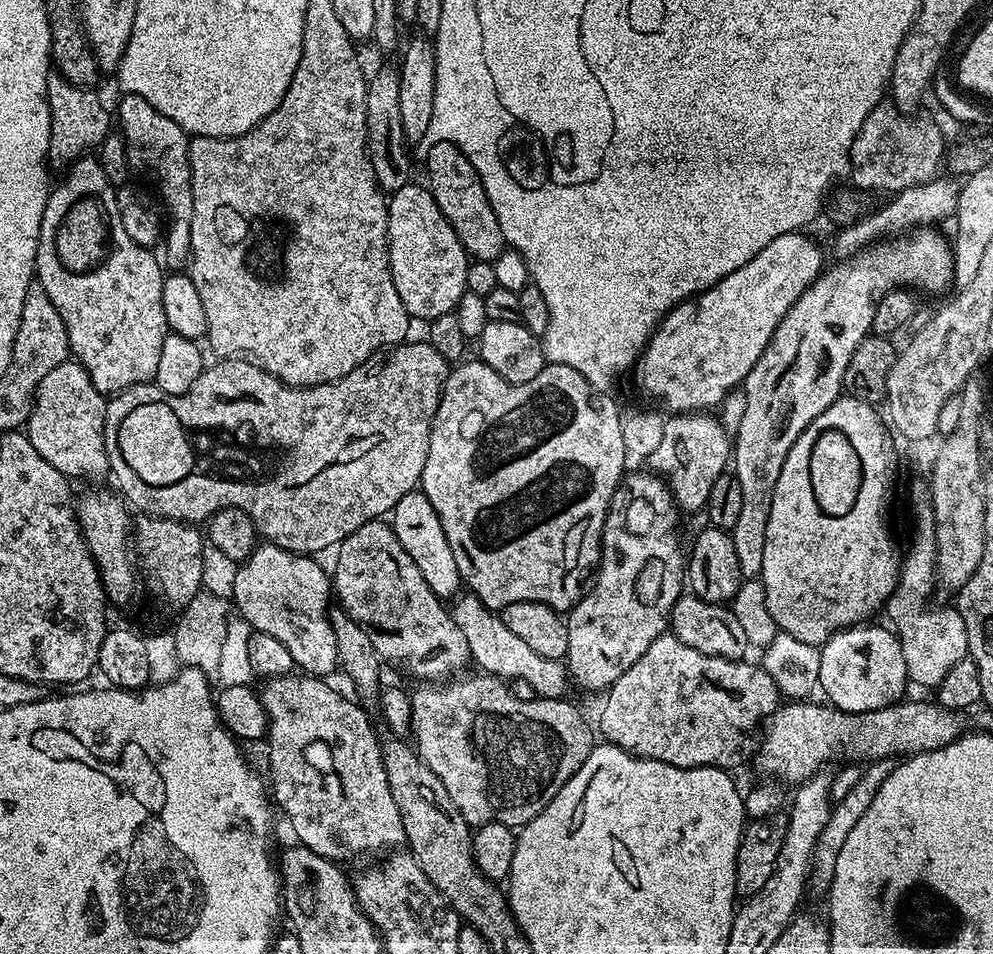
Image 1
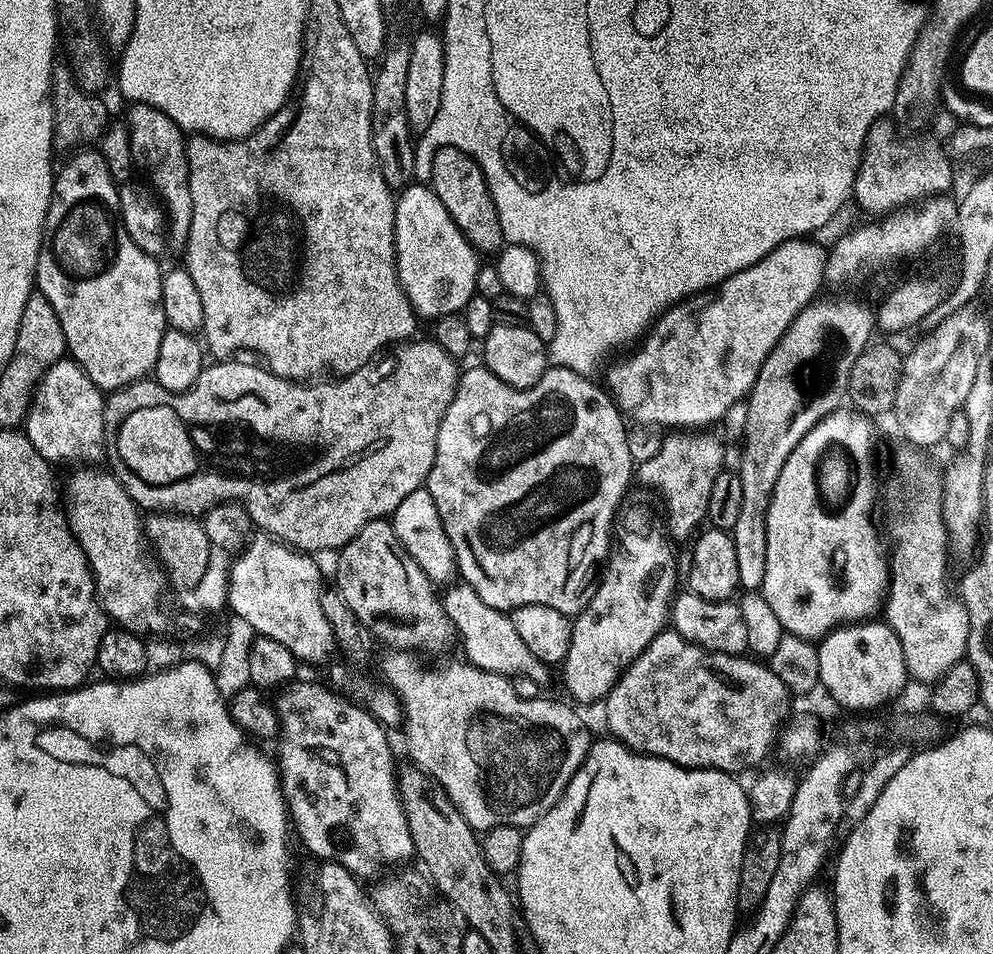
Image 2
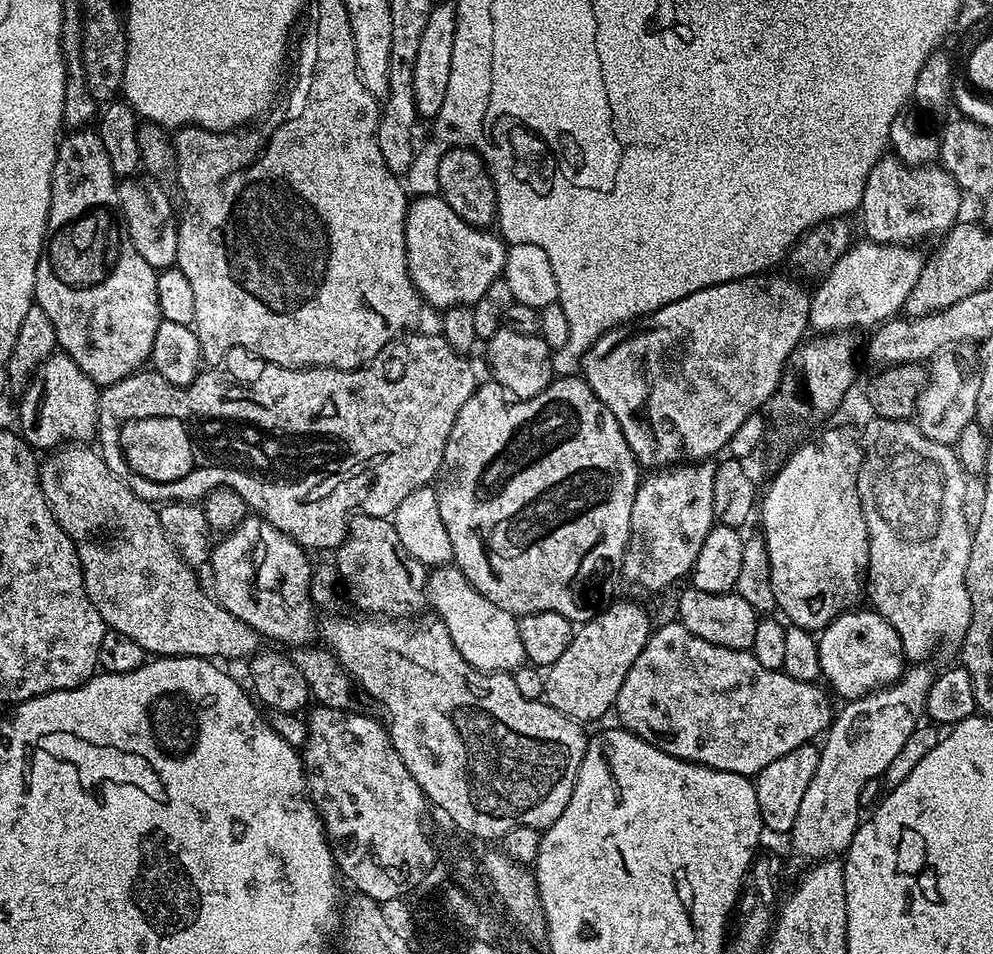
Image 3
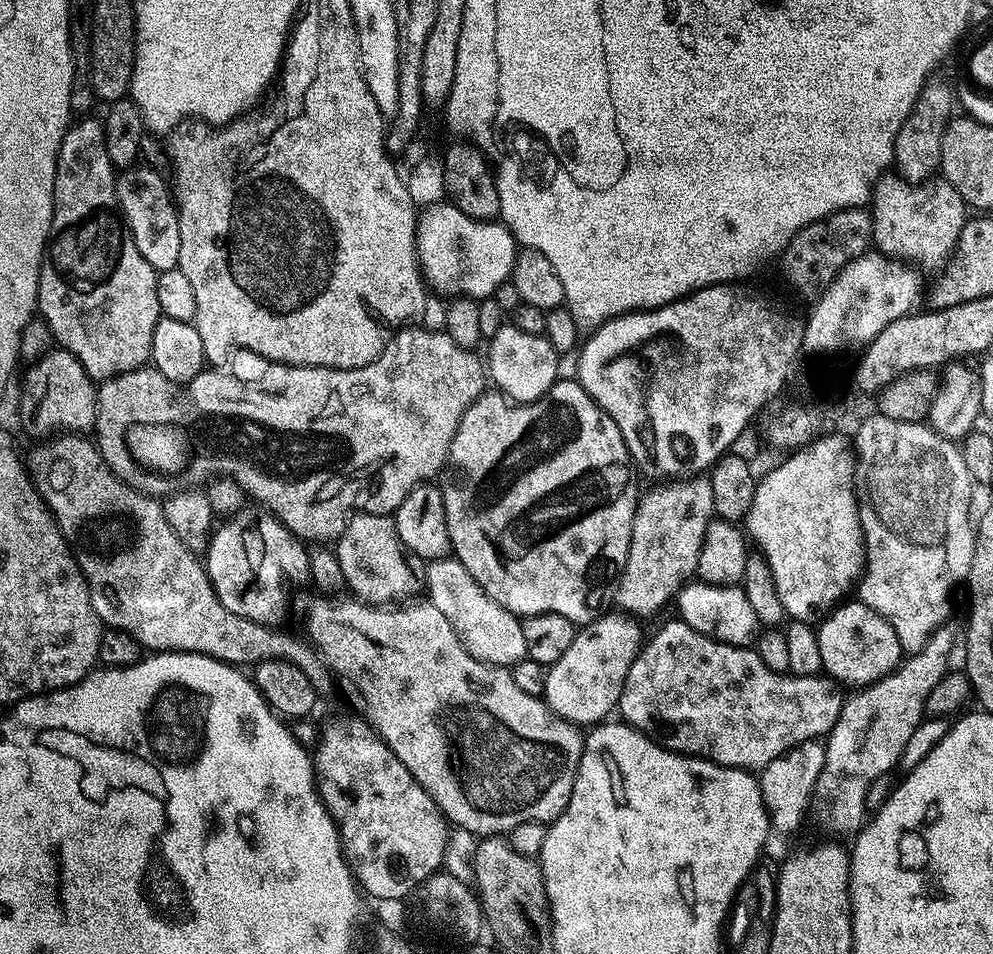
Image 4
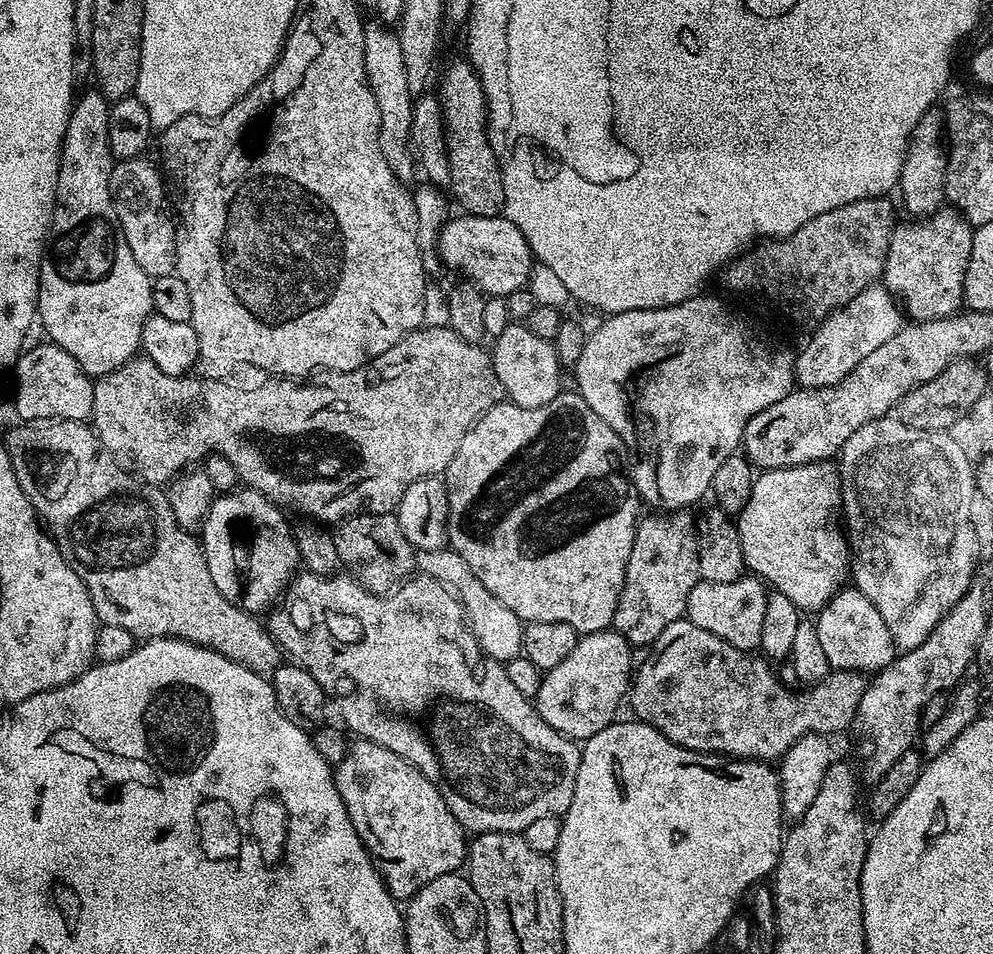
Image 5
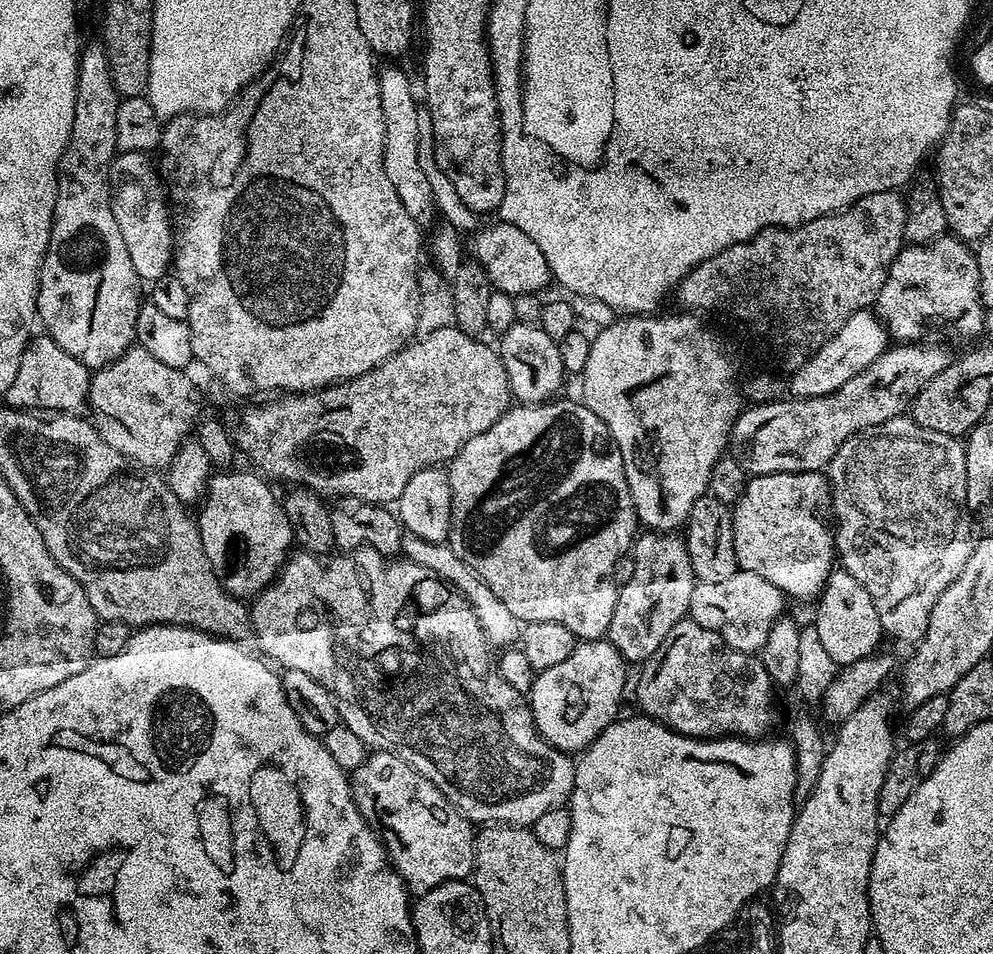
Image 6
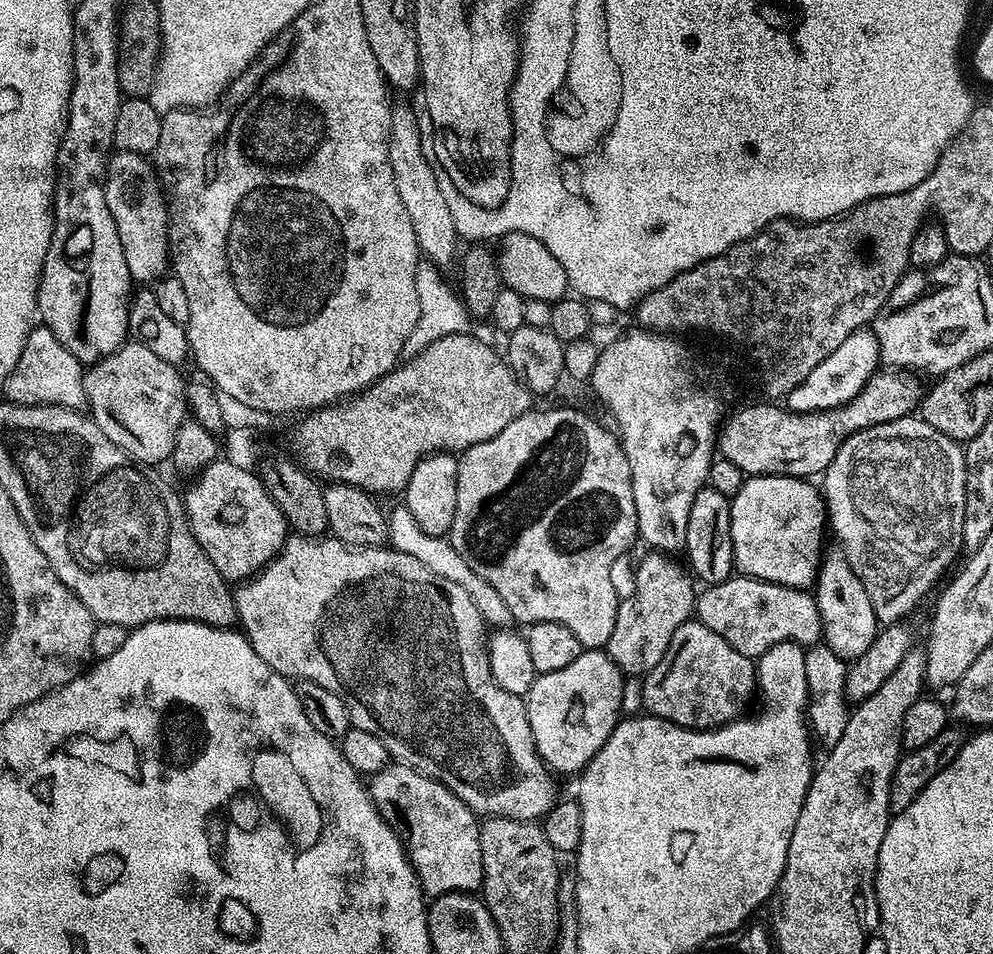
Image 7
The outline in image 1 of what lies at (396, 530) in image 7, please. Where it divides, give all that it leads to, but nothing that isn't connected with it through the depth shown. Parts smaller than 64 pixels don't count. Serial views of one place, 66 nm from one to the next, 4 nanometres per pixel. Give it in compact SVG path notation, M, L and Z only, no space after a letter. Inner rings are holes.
M460 594L455 597L451 605L450 614L454 622L458 622L458 630L466 634L466 646L468 647L469 657L476 660L477 669L491 674L497 678L507 678L509 681L524 679L534 686L537 697L540 698L560 698L570 685L570 676L566 671L565 665L559 660L542 658L542 654L534 654L513 634L503 619L494 614L493 609L485 608L484 603L476 596L471 594ZM465 595L465 596L464 596Z

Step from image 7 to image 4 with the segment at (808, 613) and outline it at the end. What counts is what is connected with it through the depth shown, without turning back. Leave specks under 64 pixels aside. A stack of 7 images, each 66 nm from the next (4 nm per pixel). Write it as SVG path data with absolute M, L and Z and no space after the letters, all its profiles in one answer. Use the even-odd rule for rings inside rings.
M689 582L680 589L680 595L674 604L675 607L680 607L679 619L698 630L698 634L706 634L718 642L739 648L747 648L757 639L756 628L761 627L761 622L754 614L754 606L750 604L750 598L743 587L735 584Z

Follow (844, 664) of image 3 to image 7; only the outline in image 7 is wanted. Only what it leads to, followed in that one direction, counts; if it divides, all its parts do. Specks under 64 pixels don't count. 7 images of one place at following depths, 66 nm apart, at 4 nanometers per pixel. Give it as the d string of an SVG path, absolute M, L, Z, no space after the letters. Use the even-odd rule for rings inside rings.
M831 548L823 553L820 561L814 595L820 615L823 643L841 659L851 662L866 654L866 650L870 650L870 646L876 641L878 621L870 602L870 594L866 594L866 586L862 586L858 574L854 574L843 548Z

